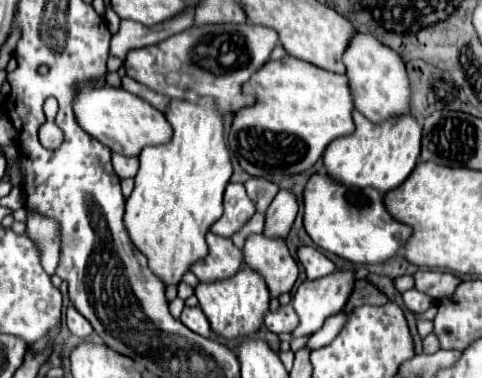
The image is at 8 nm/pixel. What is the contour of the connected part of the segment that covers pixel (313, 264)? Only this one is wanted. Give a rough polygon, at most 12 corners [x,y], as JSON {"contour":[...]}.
{"contour":[[299,246],[297,258],[309,280],[335,272],[317,248]]}

